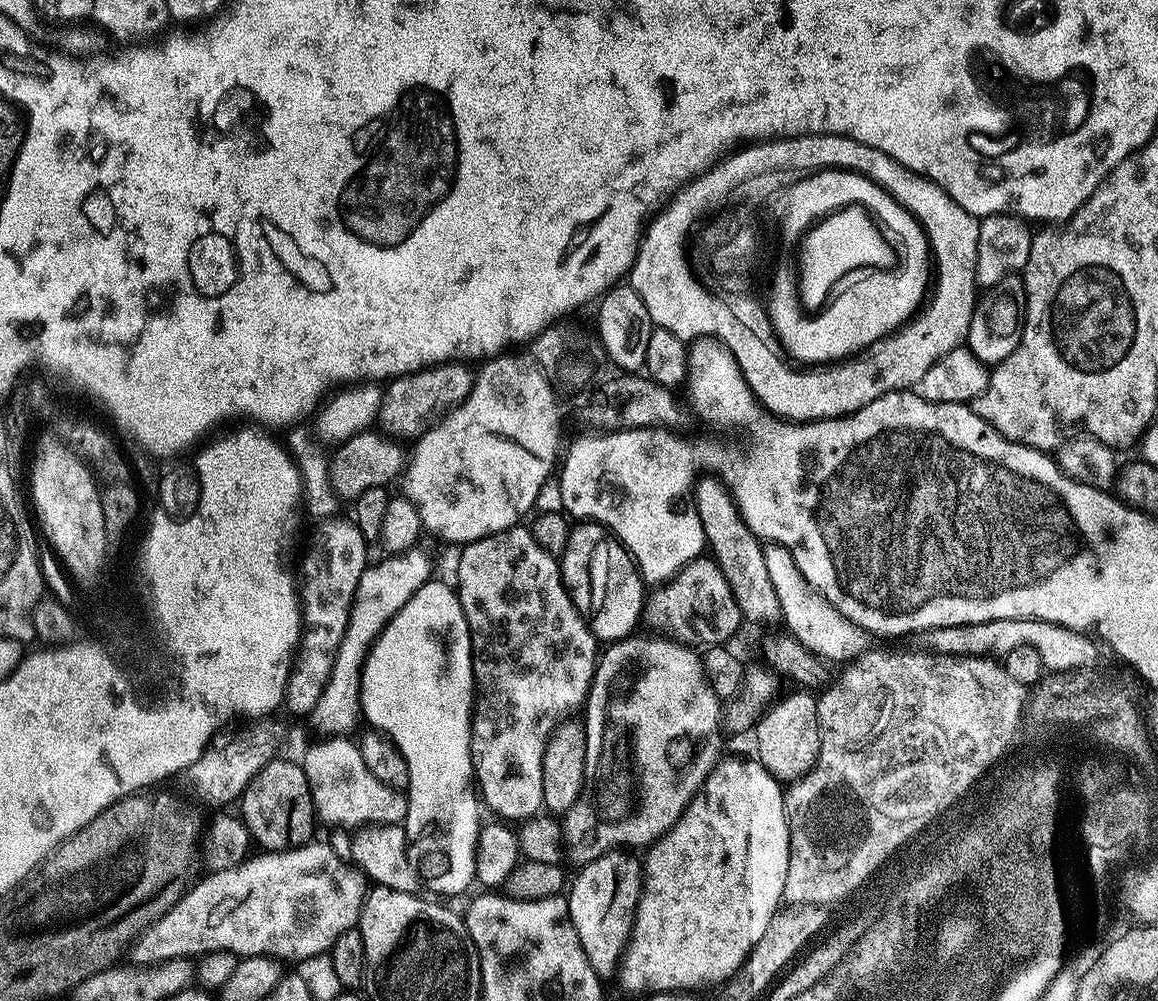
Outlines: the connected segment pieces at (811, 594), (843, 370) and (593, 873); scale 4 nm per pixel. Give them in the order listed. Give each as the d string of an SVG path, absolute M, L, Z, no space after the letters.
M769 547L764 557L766 570L770 570L770 582L774 582L774 590L778 594L783 623L788 623L787 631L795 636L806 650L825 662L847 662L856 659L861 652L869 651L869 633L856 624L851 624L828 599L804 581L804 576L798 570L788 548Z
M809 134L776 138L776 148L772 148L772 152L776 152L776 164L784 166L800 164L800 167L812 167L818 164L848 164L848 168L860 168L860 172L868 172L868 176L876 176L876 180L882 181L883 185L887 185L891 189L897 202L915 220L920 222L920 226L928 238L931 255L934 257L936 293L933 294L932 301L930 301L931 296L927 301L928 309L926 309L926 304L923 311L913 315L895 332L888 333L881 340L875 340L869 348L863 349L855 358L848 358L843 362L833 363L831 366L816 366L811 370L804 370L808 372L799 372L798 369L791 368L791 366L796 367L791 363L783 364L780 361L781 353L775 347L772 349L764 341L767 336L773 335L771 323L764 322L764 324L754 325L752 329L747 328L743 318L739 316L741 313L729 300L716 296L715 292L704 292L702 289L696 288L697 277L688 275L684 269L686 260L680 260L680 255L686 251L684 239L687 238L688 231L692 228L692 220L698 219L707 208L714 204L720 204L724 199L729 199L733 195L733 184L740 183L740 180L744 178L744 176L712 176L706 171L693 179L684 188L687 188L686 190L677 191L671 197L676 204L668 200L647 221L640 237L640 243L636 249L636 260L630 269L630 286L639 294L642 302L646 302L646 310L650 310L653 325L670 330L678 339L685 342L692 342L697 338L711 338L713 341L719 342L736 360L737 366L744 376L744 381L755 399L771 415L783 418L788 422L834 420L837 416L849 416L851 412L865 408L867 404L874 402L874 398L882 398L882 394L915 389L920 383L922 374L926 374L926 370L930 370L930 366L934 366L934 362L938 362L938 358L942 358L942 354L950 354L950 350L961 347L967 341L968 327L972 321L973 313L978 307L978 301L976 301L976 295L978 295L976 259L978 258L980 220L971 216L966 210L962 210L962 206L958 206L958 202L954 202L954 198L950 198L950 194L946 194L946 190L942 190L942 186L938 186L927 176L919 176L917 172L911 172L906 166L894 162L894 158L890 158L890 154L882 154L882 150L878 150L874 146L866 146L866 142L852 140L849 136Z
M617 850L591 860L579 869L581 872L577 874L576 881L573 884L571 881L566 892L568 913L582 942L582 950L586 950L590 966L604 982L608 982L615 972L617 975L625 958L644 890L641 861L632 856L635 855Z

